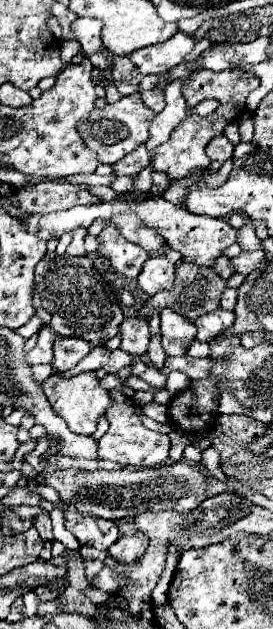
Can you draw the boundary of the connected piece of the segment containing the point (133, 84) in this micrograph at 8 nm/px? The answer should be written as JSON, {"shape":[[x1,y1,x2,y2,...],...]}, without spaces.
{"shape":[[116,57,114,59,114,71,112,79,120,95,130,95,130,93,140,93,144,89,152,89,164,75,142,75,136,69,130,69,130,59,128,57]]}

